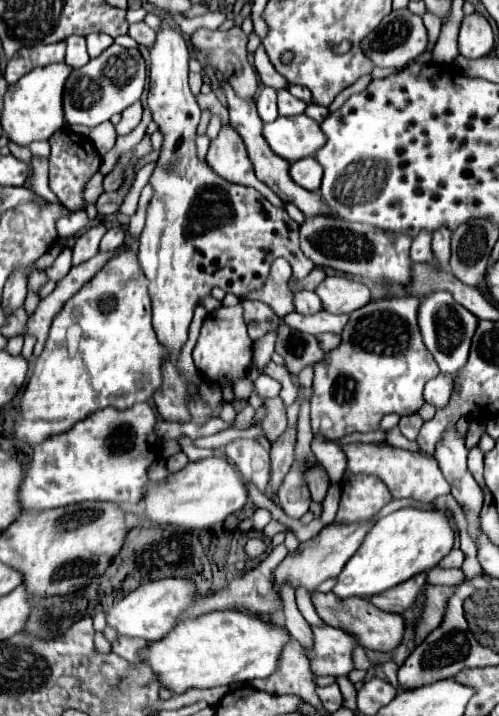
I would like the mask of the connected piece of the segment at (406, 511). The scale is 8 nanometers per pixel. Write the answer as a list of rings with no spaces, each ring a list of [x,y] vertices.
[[[401,508],[371,526],[359,550],[349,558],[343,572],[337,576],[337,586],[333,592],[339,598],[349,596],[375,596],[385,592],[419,572],[425,572],[437,566],[453,548],[455,528],[451,520],[441,510],[419,510],[419,508]]]

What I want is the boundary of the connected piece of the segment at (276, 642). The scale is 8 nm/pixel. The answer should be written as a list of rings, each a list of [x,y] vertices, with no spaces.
[[[215,610],[207,612],[205,616],[179,622],[165,638],[143,648],[139,656],[151,666],[163,688],[167,688],[171,694],[183,694],[191,688],[227,686],[267,678],[275,672],[281,648],[287,640],[289,636],[283,628],[271,626],[253,614]]]

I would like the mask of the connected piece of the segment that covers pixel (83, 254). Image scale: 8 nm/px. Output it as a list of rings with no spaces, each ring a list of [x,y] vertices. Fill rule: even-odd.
[[[103,224],[87,228],[83,232],[83,236],[79,236],[75,240],[75,246],[73,246],[73,264],[81,264],[81,262],[93,258],[99,252],[99,242],[101,242],[105,232],[107,232],[107,228]]]

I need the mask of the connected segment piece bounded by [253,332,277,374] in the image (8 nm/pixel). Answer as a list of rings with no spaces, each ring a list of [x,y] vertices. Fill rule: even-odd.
[[[270,332],[265,338],[261,338],[259,342],[255,342],[255,346],[253,346],[253,356],[255,356],[255,362],[257,362],[259,374],[263,374],[263,368],[271,362],[271,356],[275,352],[276,338],[277,333]]]

